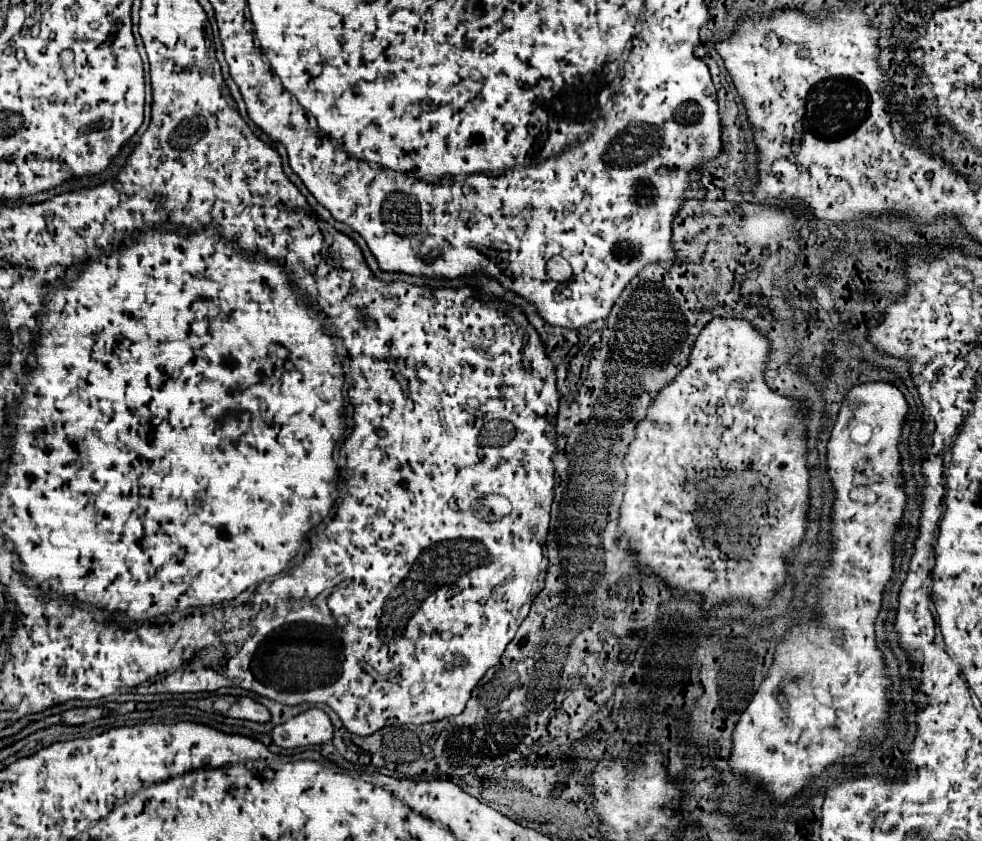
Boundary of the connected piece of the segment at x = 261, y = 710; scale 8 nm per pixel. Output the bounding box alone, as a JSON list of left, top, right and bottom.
[227,697,271,723]

